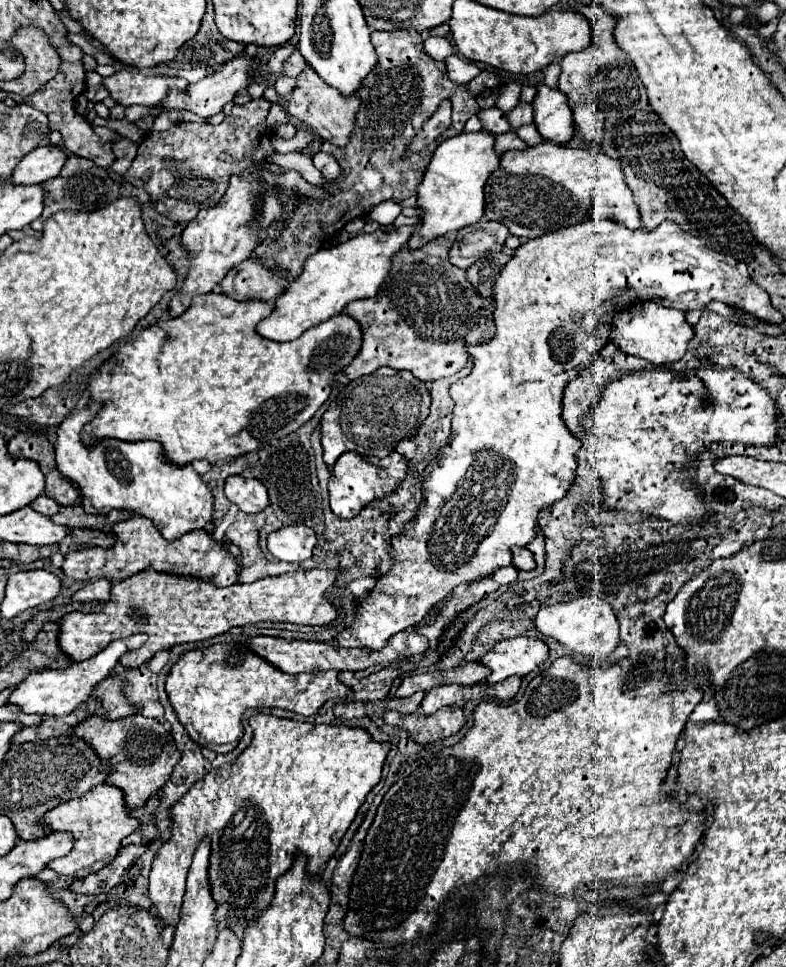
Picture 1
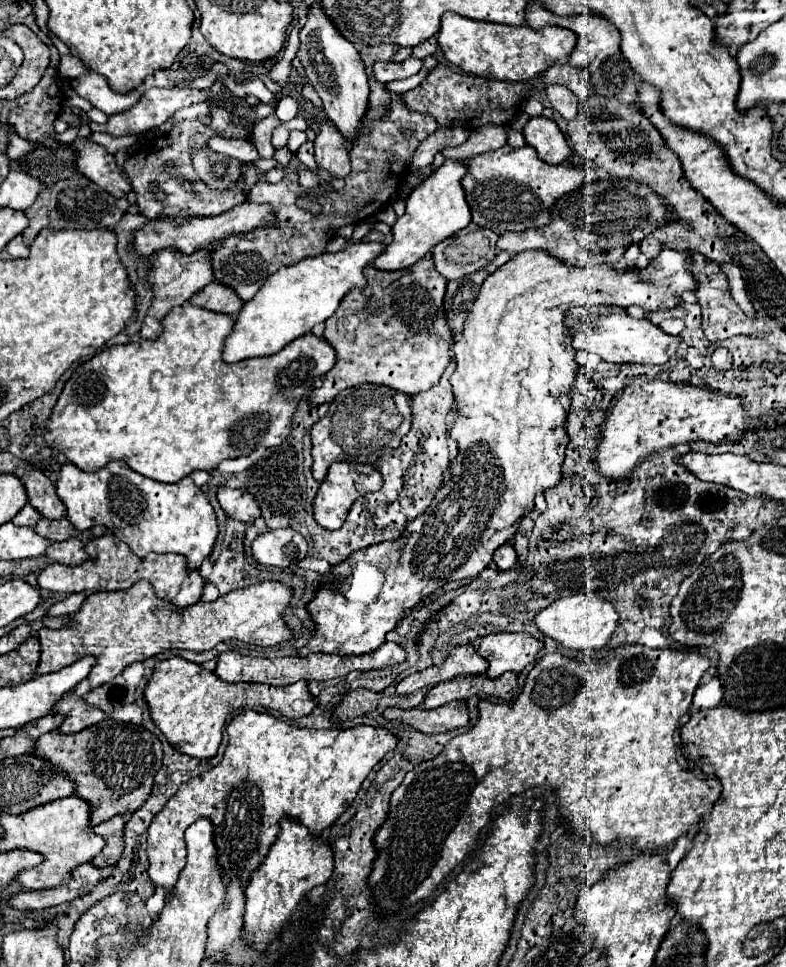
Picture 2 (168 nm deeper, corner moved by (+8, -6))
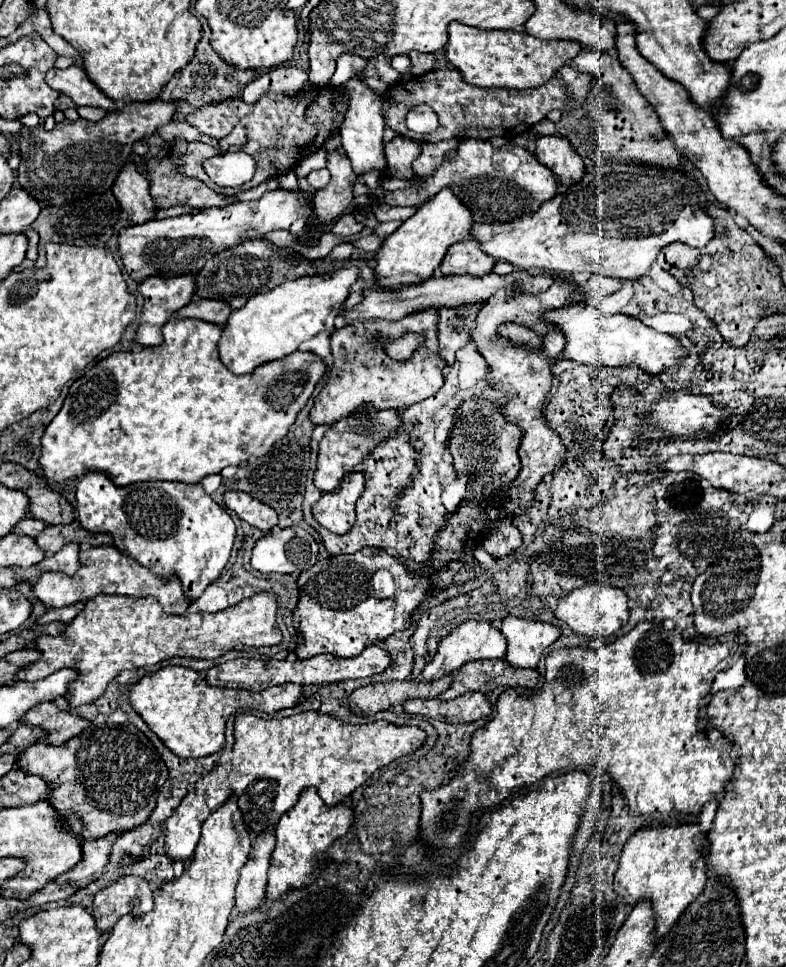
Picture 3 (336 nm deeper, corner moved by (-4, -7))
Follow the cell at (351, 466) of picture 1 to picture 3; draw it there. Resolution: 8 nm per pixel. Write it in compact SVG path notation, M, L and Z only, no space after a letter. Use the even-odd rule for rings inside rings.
M350 472L334 492L322 494L312 506L314 518L334 534L346 534L356 524L356 500L366 486L364 472Z

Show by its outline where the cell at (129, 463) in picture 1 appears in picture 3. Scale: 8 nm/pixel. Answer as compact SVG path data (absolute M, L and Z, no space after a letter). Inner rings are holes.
M88 472L76 486L76 510L78 522L88 532L112 534L116 548L126 550L162 578L176 574L190 600L196 600L222 574L236 536L232 516L204 492L202 484L136 482L116 486L108 476Z

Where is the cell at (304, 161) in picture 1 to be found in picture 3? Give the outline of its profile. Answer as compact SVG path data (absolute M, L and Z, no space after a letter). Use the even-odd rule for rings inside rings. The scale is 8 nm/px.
M170 121L158 128L157 133L167 142L172 142L175 137L181 137L187 142L198 141L202 133L186 122Z

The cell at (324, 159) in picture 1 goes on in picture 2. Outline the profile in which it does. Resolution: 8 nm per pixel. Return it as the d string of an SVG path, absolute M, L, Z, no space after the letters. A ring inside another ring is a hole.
M300 169L298 171L298 183L302 189L314 189L314 187L318 187L318 175L310 169Z

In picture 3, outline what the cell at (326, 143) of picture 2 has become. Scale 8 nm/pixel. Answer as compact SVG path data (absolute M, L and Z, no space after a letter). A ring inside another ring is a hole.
M332 150L328 152L328 166L332 174L326 188L318 190L314 196L314 220L310 224L322 222L330 224L334 218L342 216L352 206L352 186L358 180L356 172L346 154Z

